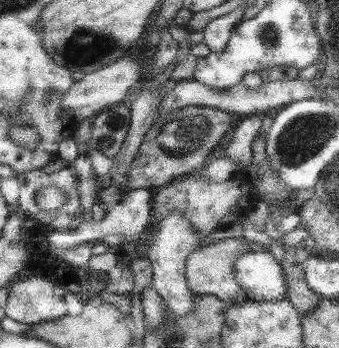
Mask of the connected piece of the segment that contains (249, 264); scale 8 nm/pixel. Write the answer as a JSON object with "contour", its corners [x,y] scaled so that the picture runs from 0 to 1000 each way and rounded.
{"contour":[[[746,710],[684,759],[690,805],[743,862],[838,862],[844,813],[826,756],[785,718]]]}

